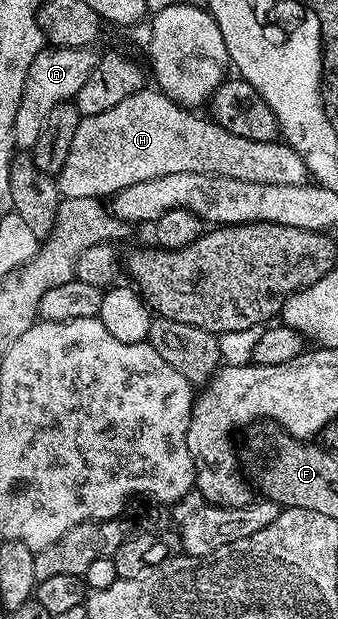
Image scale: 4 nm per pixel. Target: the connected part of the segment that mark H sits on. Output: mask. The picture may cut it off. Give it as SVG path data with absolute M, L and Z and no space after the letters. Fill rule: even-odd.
M145 87L130 95L130 99L122 99L122 103L110 107L110 111L102 111L102 115L81 117L78 131L74 131L74 143L70 143L70 155L66 155L66 163L55 178L61 198L108 199L134 183L182 171L213 173L216 177L240 179L255 185L303 185L309 180L308 166L292 150L291 145L236 137L226 132L221 125L207 125L202 118L195 117L192 113L195 112L176 104L165 93L160 92L159 88Z

